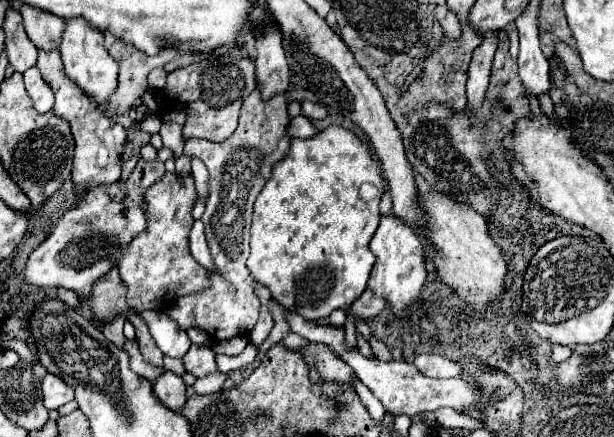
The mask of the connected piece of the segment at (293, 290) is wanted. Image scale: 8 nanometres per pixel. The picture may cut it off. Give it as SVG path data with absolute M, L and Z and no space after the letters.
M331 125L311 139L293 139L289 155L277 167L273 167L273 175L271 175L269 183L265 183L261 195L255 201L253 223L251 223L251 253L247 259L247 267L249 267L251 275L255 277L255 281L259 281L261 285L265 285L271 291L271 297L277 299L277 303L281 303L285 309L295 309L305 319L317 321L321 317L329 317L329 313L335 309L349 309L353 305L353 301L365 291L369 273L371 273L373 263L375 263L375 255L369 249L369 241L379 227L381 193L383 193L381 169L379 169L377 161L371 157L369 147L363 141L359 141L351 131L347 131L339 125Z

